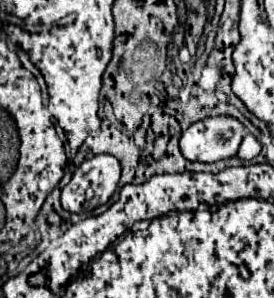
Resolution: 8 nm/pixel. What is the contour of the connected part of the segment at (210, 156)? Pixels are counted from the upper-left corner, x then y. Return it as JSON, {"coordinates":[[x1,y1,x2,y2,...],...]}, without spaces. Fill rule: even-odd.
{"coordinates":[[209,116,191,124,181,136,181,152,193,162,217,162,237,154,245,126,233,116]]}

